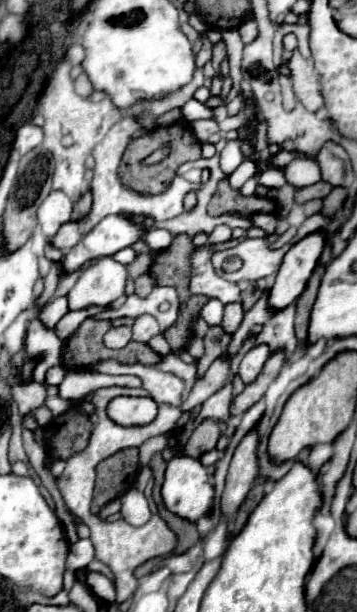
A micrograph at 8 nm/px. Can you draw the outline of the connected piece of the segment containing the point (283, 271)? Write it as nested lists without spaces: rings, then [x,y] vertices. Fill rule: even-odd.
[[[317,230],[315,234],[307,234],[307,238],[289,248],[269,292],[269,306],[273,310],[293,304],[307,288],[307,282],[323,254],[325,238],[327,234],[323,230]]]

